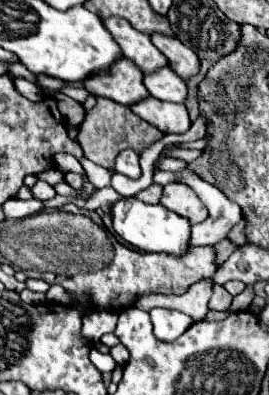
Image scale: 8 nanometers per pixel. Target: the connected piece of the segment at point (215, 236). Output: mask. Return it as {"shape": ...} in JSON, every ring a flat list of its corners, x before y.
{"shape":[[187,168,181,172,157,172,153,174,153,184,169,184,169,182,183,182,191,186,197,196,203,200,203,204,209,210,207,220,193,224,191,228,191,246,205,246,205,244,217,244,243,220,243,212,239,204,231,202,219,188,199,180,195,174,191,174]]}

